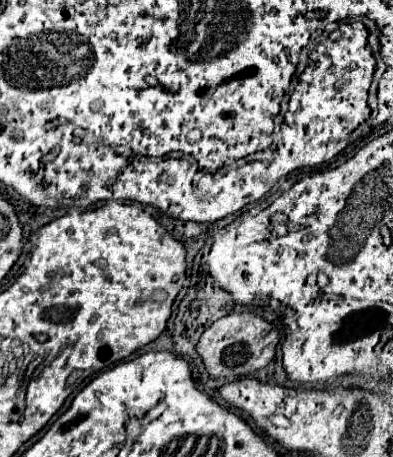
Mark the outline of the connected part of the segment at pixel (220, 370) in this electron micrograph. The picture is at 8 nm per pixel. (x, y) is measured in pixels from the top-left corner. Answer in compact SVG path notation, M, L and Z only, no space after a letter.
M233 312L219 318L203 332L197 344L197 352L201 354L203 364L211 376L239 378L265 368L275 356L279 338L281 338L279 330L265 318L257 316L255 312L241 312L241 314Z

